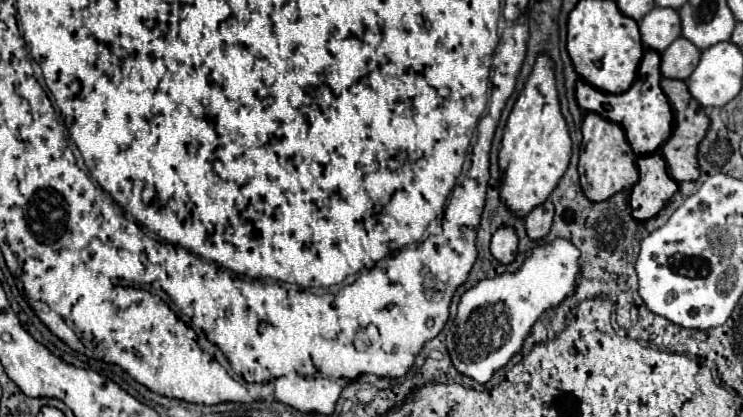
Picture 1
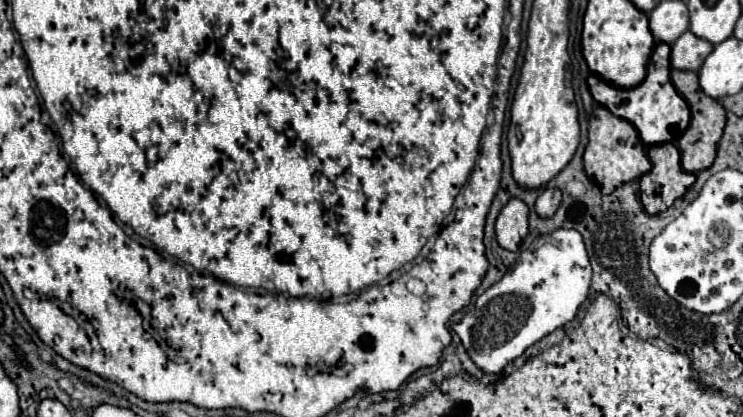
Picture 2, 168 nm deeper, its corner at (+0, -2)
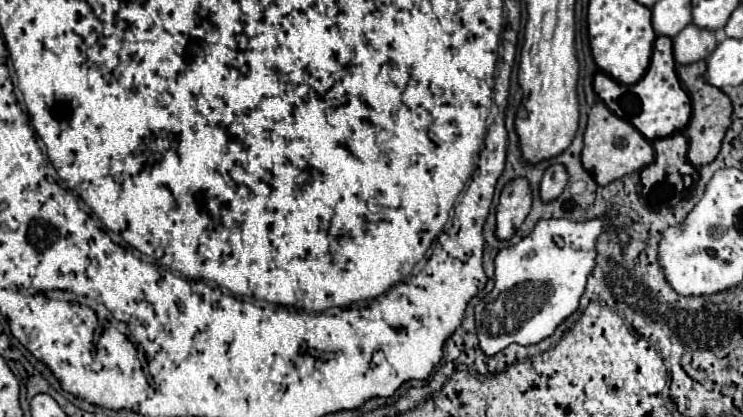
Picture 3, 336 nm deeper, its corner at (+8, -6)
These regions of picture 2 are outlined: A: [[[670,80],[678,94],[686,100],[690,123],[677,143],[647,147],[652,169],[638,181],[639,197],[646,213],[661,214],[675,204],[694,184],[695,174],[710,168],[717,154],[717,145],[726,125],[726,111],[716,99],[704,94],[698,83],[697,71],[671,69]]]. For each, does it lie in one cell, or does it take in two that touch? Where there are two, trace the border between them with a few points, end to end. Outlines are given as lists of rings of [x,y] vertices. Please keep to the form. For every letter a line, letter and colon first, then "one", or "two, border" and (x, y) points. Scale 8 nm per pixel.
A: two, border (676, 144), (679, 151), (679, 164), (685, 171), (694, 175)

